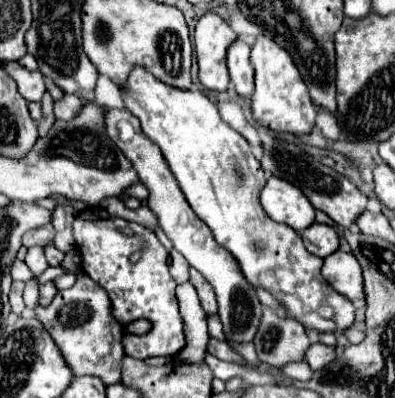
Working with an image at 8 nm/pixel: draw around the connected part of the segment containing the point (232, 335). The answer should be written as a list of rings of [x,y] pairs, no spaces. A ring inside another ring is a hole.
[[[105,107],[103,123],[105,123],[105,131],[111,137],[111,141],[131,161],[141,183],[149,189],[149,193],[151,193],[149,209],[157,215],[161,229],[171,239],[173,247],[191,263],[191,267],[195,267],[199,273],[203,273],[203,277],[213,285],[217,303],[219,303],[219,317],[221,317],[227,341],[237,341],[237,343],[253,341],[261,313],[263,313],[263,305],[259,303],[259,299],[255,295],[255,287],[249,285],[247,279],[243,279],[243,273],[239,273],[239,263],[235,261],[235,257],[231,257],[231,253],[227,253],[227,249],[223,249],[221,245],[215,245],[215,237],[211,237],[211,231],[207,229],[207,225],[203,225],[203,221],[199,221],[199,217],[195,217],[195,211],[187,205],[159,147],[155,143],[151,143],[147,139],[147,135],[141,131],[139,119],[135,115],[131,115],[127,109],[107,109]],[[119,121],[129,121],[135,127],[135,135],[129,141],[119,139],[119,131],[117,131]]]

